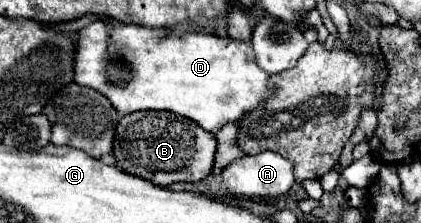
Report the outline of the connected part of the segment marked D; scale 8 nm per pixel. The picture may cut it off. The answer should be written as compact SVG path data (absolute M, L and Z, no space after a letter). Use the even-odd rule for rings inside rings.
M98 20L88 24L78 34L78 52L74 64L74 82L94 88L112 102L120 114L136 110L170 110L200 124L204 130L220 130L228 122L236 122L252 110L264 106L274 98L270 74L266 74L254 58L250 42L226 36L188 32L184 36L124 24L114 28L108 36L106 26ZM106 58L122 58L130 70L132 80L126 88L114 86L106 76Z

